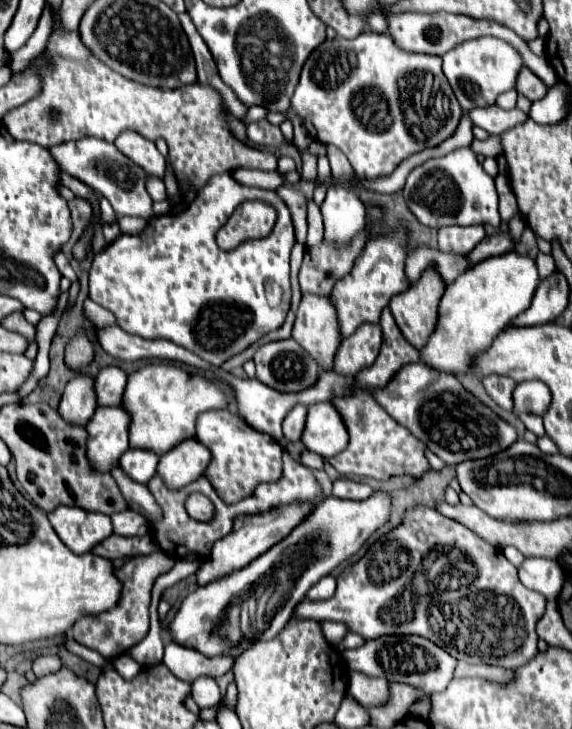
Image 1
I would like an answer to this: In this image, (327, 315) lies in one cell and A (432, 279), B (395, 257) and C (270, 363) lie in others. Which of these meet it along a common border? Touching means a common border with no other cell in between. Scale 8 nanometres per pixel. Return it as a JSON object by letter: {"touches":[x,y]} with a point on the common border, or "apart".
{"A":"apart","B":{"touches":[337,316]},"C":{"touches":[307,351]}}

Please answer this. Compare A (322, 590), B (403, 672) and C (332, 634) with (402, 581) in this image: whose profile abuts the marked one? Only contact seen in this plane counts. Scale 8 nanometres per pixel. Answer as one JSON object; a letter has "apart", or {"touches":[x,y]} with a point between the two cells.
{"A":{"touches":[326,598]},"B":{"touches":[419,636]},"C":{"touches":[336,621]}}

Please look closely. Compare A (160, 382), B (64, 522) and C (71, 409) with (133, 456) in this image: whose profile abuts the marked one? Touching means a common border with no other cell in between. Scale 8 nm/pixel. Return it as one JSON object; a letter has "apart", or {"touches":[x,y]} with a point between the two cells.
{"A":{"touches":[146,449]},"B":"apart","C":"apart"}

